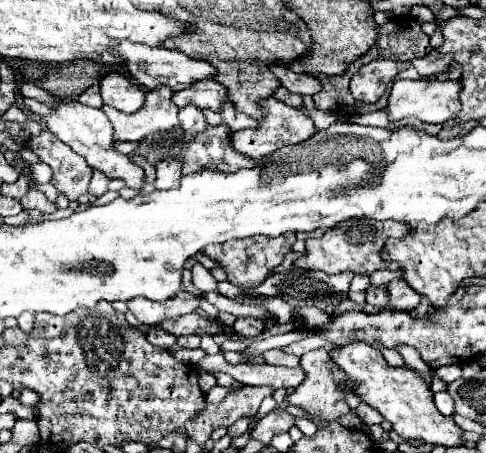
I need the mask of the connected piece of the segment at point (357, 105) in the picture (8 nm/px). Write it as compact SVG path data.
M341 73L341 75L313 75L321 81L321 91L313 95L315 107L323 109L323 111L331 111L335 115L341 117L349 117L349 115L357 115L357 113L365 114L377 110L385 109L391 90L389 85L386 93L375 103L363 103L355 101L351 91L349 91L349 81L351 81L351 73Z

